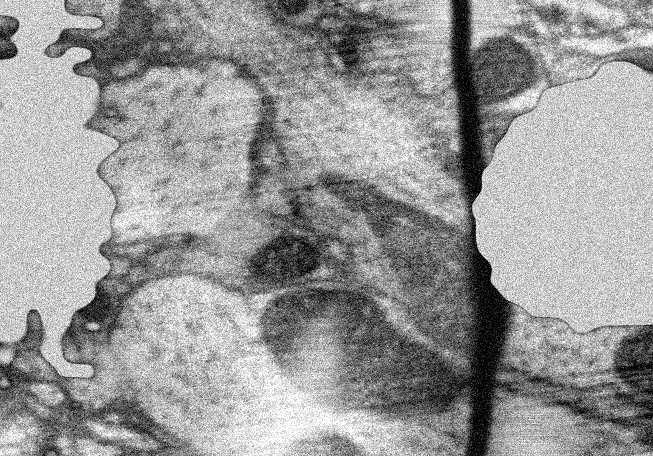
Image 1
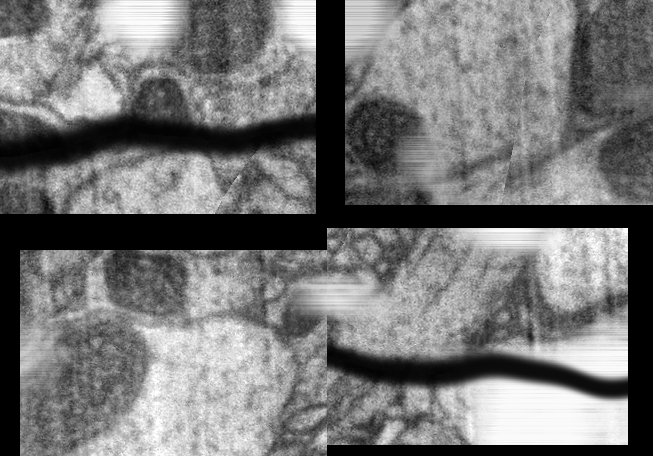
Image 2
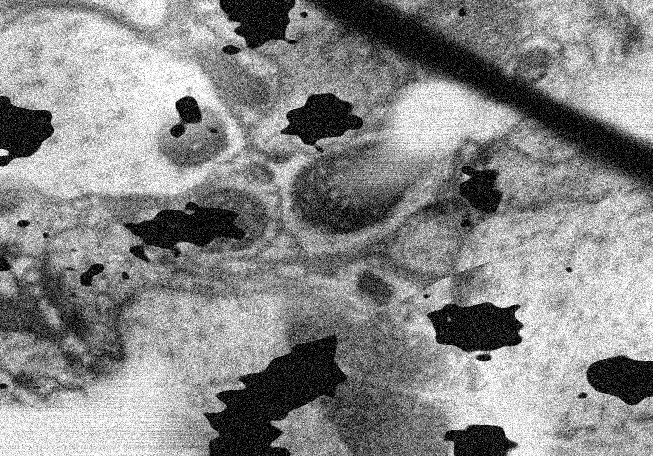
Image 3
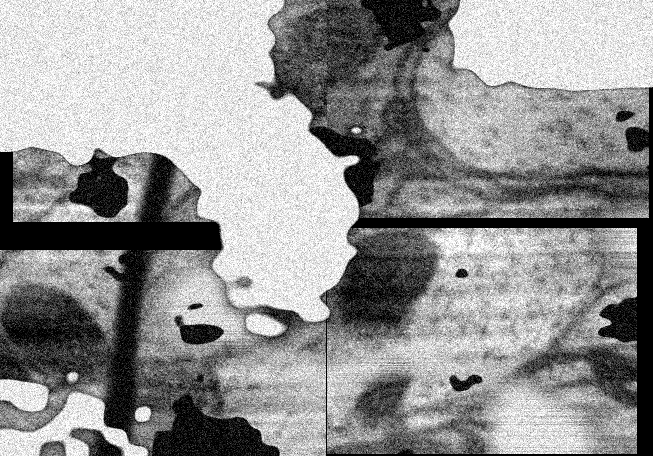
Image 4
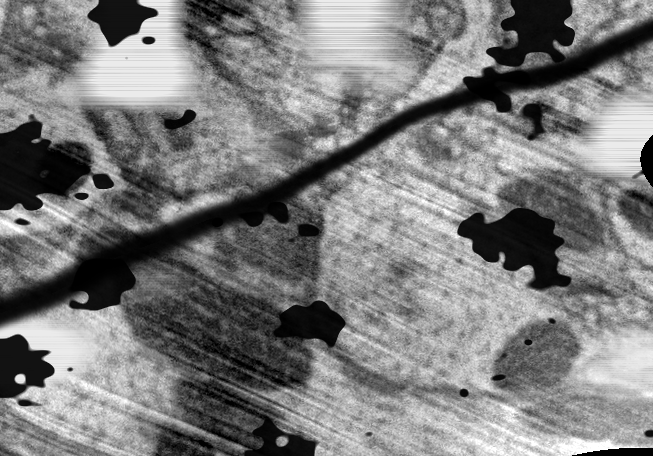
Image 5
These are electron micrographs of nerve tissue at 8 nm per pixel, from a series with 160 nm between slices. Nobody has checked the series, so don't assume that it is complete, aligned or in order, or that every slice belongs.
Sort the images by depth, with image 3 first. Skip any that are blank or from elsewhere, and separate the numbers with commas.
3, 5, 2, 1, 4

